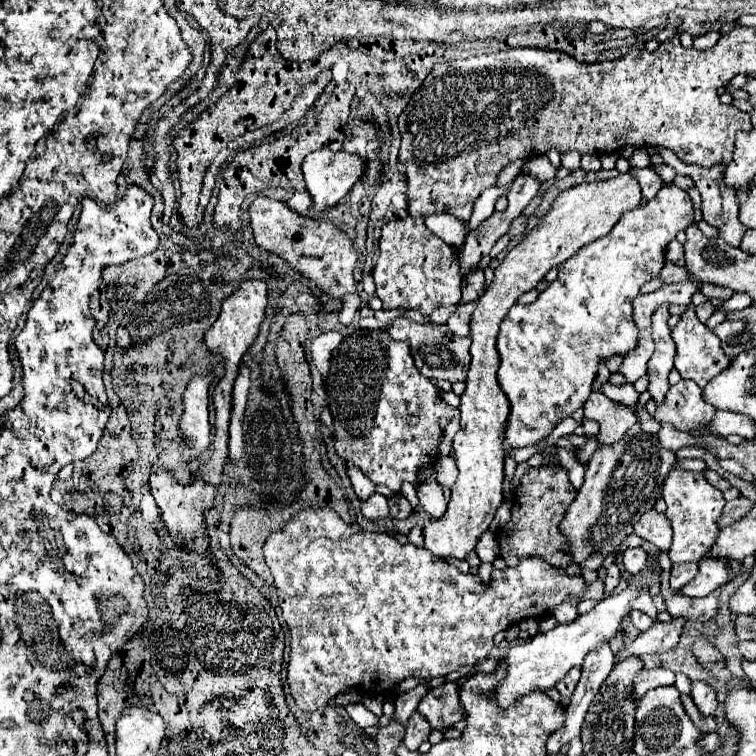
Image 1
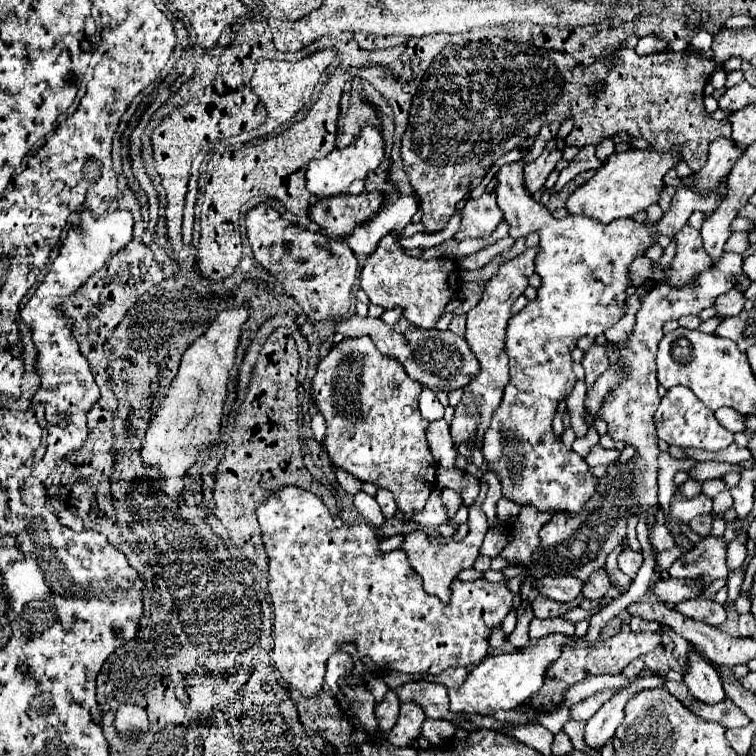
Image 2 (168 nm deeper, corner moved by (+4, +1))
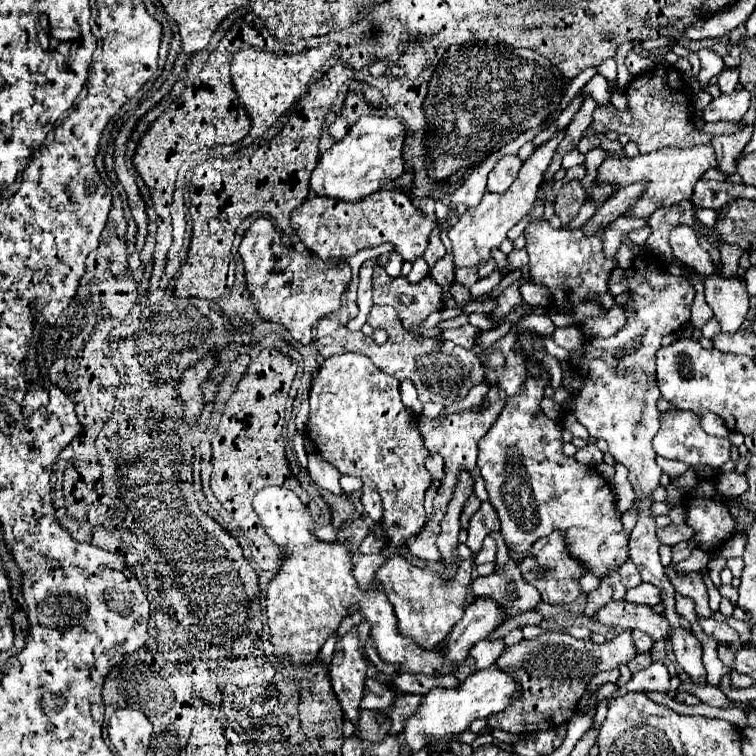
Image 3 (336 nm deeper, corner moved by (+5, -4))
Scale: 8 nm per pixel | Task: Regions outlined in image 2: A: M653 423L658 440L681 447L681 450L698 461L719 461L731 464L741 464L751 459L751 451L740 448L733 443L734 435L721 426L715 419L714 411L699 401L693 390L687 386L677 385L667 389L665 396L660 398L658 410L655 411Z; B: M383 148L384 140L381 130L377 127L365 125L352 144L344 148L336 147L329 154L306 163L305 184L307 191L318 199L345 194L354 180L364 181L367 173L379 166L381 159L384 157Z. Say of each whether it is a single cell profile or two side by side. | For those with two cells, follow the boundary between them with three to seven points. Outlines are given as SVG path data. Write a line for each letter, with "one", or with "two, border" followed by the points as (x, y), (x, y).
A: two, border (732, 443), (716, 450), (692, 446), (681, 447)
B: one

